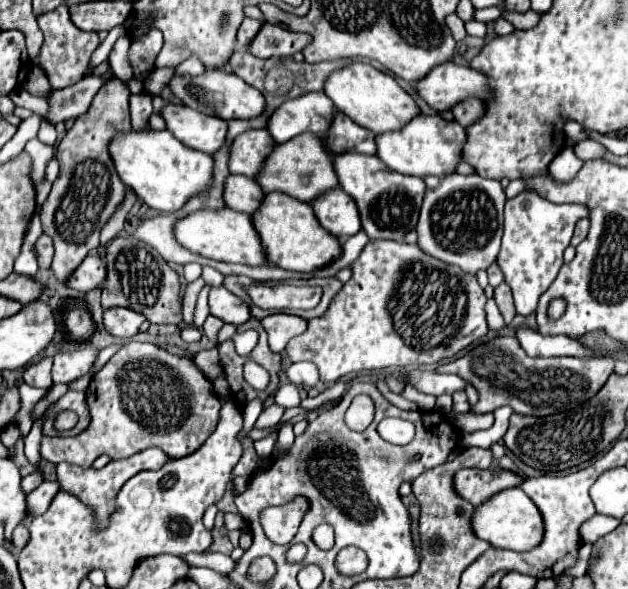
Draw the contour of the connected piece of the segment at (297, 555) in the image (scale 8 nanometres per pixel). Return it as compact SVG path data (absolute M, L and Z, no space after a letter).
M301 543L294 544L288 550L286 554L286 558L290 562L300 563L302 562L306 552L307 552L307 548L304 544Z

